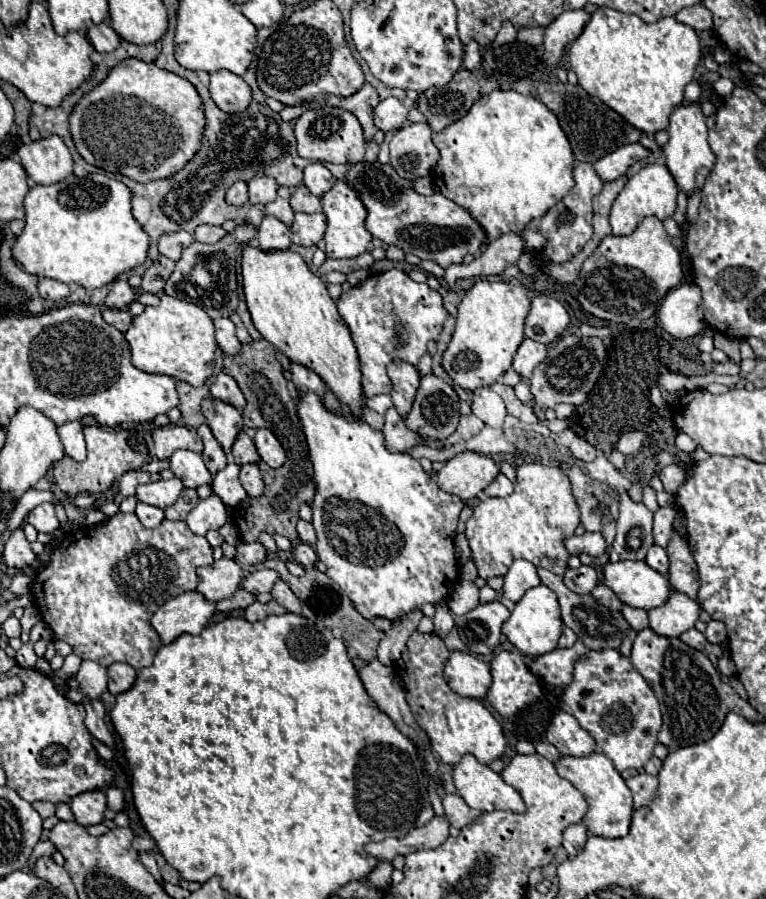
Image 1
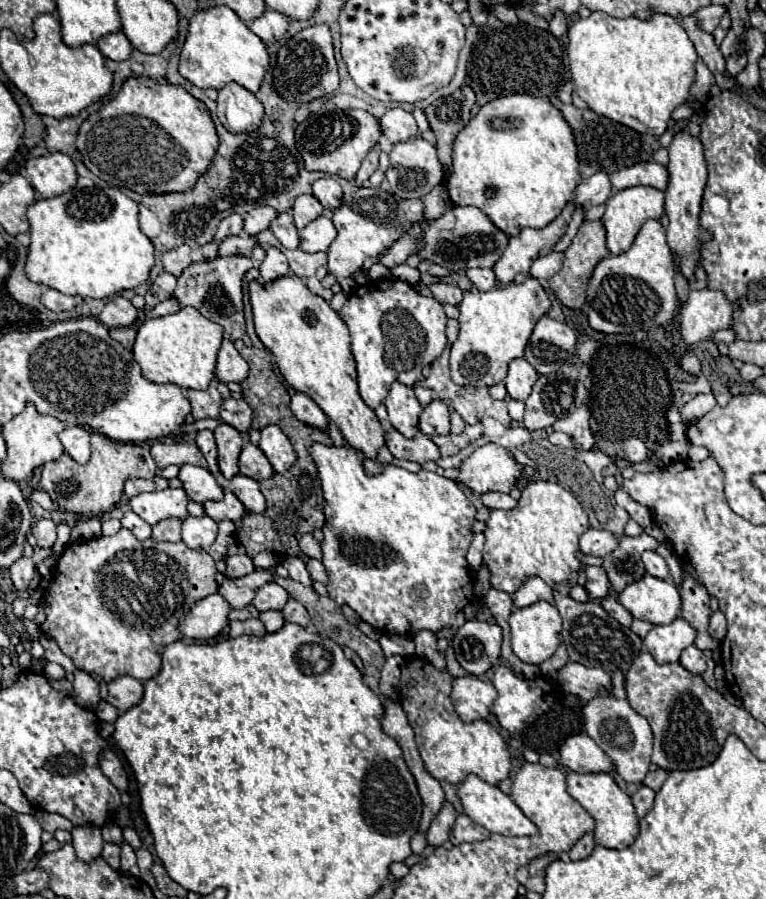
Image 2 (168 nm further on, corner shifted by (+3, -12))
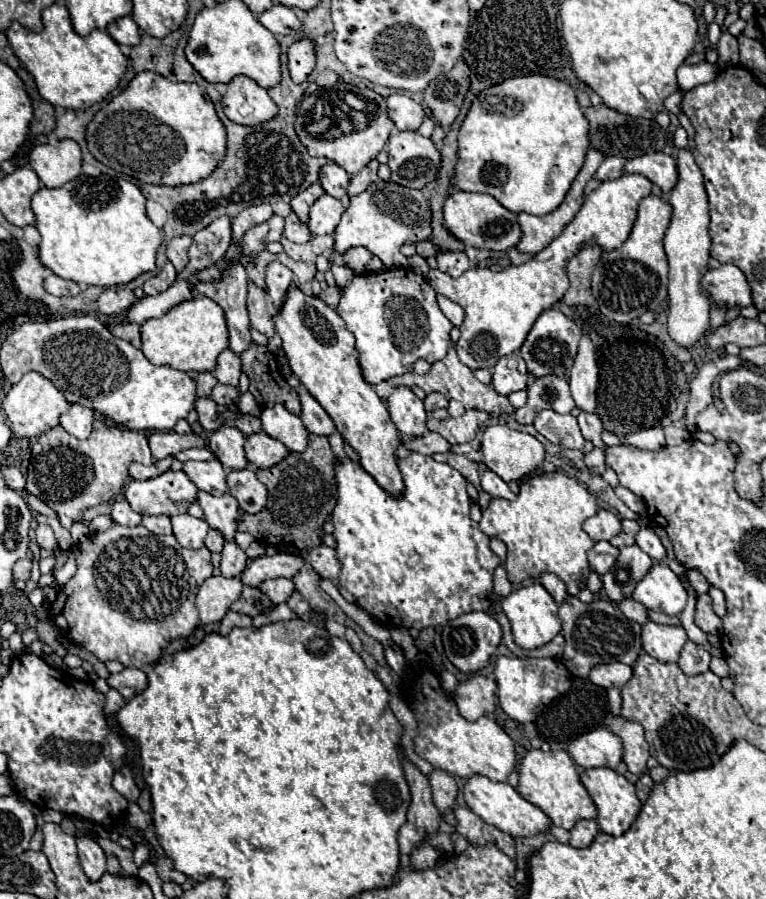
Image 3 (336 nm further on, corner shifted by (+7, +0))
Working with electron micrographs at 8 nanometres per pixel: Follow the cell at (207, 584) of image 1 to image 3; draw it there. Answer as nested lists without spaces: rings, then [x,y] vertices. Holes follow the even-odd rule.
[[[277,553],[273,557],[257,557],[247,563],[245,571],[237,575],[237,579],[245,587],[257,587],[265,579],[275,579],[275,577],[291,577],[295,575],[303,565],[301,557],[295,557],[291,553]]]

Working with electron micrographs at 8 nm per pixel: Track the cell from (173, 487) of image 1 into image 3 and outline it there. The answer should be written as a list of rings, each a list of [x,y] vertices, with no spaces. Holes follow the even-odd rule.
[[[165,471],[147,481],[129,481],[125,499],[139,515],[179,515],[197,501],[197,489],[183,471]]]

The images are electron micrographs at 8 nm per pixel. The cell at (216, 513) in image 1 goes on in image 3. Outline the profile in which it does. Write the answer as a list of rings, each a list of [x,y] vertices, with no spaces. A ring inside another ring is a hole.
[[[183,513],[183,515],[171,517],[171,523],[173,523],[173,535],[183,547],[191,547],[191,549],[203,547],[205,535],[209,531],[209,525],[205,519],[197,519],[197,517],[191,517],[189,513]]]

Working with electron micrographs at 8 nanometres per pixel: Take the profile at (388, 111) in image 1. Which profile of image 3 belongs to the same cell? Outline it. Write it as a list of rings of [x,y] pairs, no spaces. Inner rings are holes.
[[[395,93],[387,97],[387,115],[391,117],[391,121],[395,123],[395,127],[399,131],[417,131],[419,125],[423,123],[425,111],[421,105],[417,105],[413,99],[409,99],[407,95]]]

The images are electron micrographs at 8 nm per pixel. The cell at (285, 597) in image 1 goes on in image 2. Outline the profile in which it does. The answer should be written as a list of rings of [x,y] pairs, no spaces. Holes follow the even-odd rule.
[[[295,599],[287,601],[287,605],[283,607],[283,615],[285,615],[285,621],[297,623],[301,627],[307,627],[311,623],[307,609],[303,609],[303,605],[299,601],[295,601]]]

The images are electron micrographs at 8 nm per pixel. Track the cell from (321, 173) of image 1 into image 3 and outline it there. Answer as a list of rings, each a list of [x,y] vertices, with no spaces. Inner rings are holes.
[[[329,161],[319,171],[319,183],[321,183],[321,187],[325,189],[327,195],[331,195],[335,199],[345,199],[347,185],[349,185],[349,175],[343,167]]]

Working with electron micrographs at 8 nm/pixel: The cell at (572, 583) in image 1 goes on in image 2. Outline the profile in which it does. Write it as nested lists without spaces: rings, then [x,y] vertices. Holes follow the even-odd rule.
[[[585,567],[587,573],[587,593],[591,599],[603,599],[609,593],[609,579],[603,567]]]

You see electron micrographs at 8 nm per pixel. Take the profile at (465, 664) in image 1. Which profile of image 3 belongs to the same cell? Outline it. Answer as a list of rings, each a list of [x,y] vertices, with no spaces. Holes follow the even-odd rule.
[[[475,673],[457,685],[453,701],[467,721],[477,721],[479,717],[491,715],[495,711],[495,689],[497,685],[491,677]]]

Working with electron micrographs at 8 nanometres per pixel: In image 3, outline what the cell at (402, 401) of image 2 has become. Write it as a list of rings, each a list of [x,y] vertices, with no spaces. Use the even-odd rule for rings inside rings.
[[[395,387],[387,399],[387,409],[403,437],[419,437],[425,433],[427,413],[423,409],[423,401],[417,399],[409,387]]]

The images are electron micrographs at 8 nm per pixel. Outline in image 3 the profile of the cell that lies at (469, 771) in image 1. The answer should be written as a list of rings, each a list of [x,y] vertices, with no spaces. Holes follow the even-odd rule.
[[[473,775],[465,781],[463,787],[463,795],[467,801],[467,807],[479,815],[483,821],[495,825],[497,829],[513,835],[513,837],[529,837],[529,835],[537,835],[543,833],[551,827],[549,817],[535,805],[531,805],[529,801],[525,801],[509,783],[497,783],[491,781],[483,775]]]

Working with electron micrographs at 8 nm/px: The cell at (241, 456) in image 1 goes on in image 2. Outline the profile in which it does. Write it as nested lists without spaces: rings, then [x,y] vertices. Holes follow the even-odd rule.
[[[247,443],[241,451],[239,473],[245,475],[245,477],[251,477],[255,481],[263,481],[263,479],[269,479],[269,477],[275,475],[275,471],[273,471],[271,463],[267,461],[265,453],[253,443]]]

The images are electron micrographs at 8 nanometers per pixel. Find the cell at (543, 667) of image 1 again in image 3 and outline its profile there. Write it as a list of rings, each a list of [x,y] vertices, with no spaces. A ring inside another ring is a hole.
[[[613,661],[613,663],[601,663],[601,665],[595,665],[589,673],[589,681],[607,689],[607,687],[623,687],[631,677],[631,667],[625,665],[625,663],[619,663],[619,661]]]

